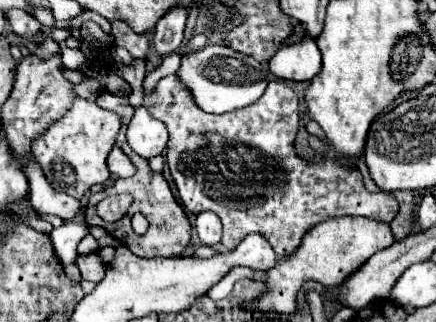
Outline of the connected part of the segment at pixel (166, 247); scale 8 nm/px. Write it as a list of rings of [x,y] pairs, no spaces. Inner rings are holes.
[[[102,91],[102,95],[98,97],[96,103],[98,103],[98,107],[108,109],[108,111],[114,111],[116,115],[120,115],[122,127],[120,127],[120,133],[118,133],[118,137],[116,137],[116,145],[132,159],[132,163],[134,163],[134,167],[136,167],[136,173],[134,173],[132,177],[128,177],[128,179],[118,179],[118,181],[114,183],[114,187],[108,187],[108,189],[104,189],[104,191],[100,191],[100,193],[94,193],[90,199],[102,201],[102,197],[110,197],[110,195],[116,195],[116,193],[130,193],[130,195],[134,197],[134,201],[132,201],[128,213],[126,213],[120,221],[116,221],[116,223],[106,223],[106,221],[102,221],[102,219],[98,217],[94,207],[86,207],[86,223],[88,223],[88,225],[104,227],[106,231],[110,231],[110,235],[114,235],[116,239],[124,241],[124,243],[130,247],[130,251],[136,253],[136,255],[140,255],[140,257],[176,257],[176,255],[182,255],[182,251],[184,251],[186,245],[190,243],[192,225],[190,225],[190,221],[188,221],[188,217],[186,217],[186,213],[184,213],[184,209],[182,209],[182,207],[178,205],[178,201],[174,199],[174,195],[172,195],[172,191],[170,191],[168,181],[164,179],[164,175],[162,175],[162,173],[154,173],[154,171],[148,167],[148,161],[144,161],[140,155],[136,155],[136,153],[128,147],[128,143],[126,143],[126,127],[128,127],[132,115],[134,115],[134,109],[128,105],[128,99],[126,99],[126,97],[116,97],[116,95],[110,95],[108,91]],[[136,211],[142,213],[149,222],[148,233],[142,235],[142,237],[136,235],[136,233],[132,231],[132,227],[130,227],[130,219],[132,219],[132,215],[134,215]]]

